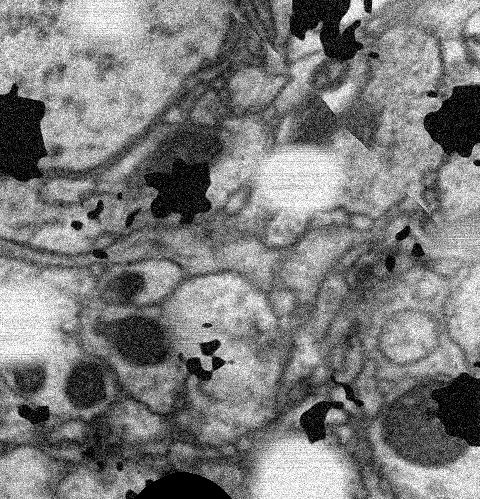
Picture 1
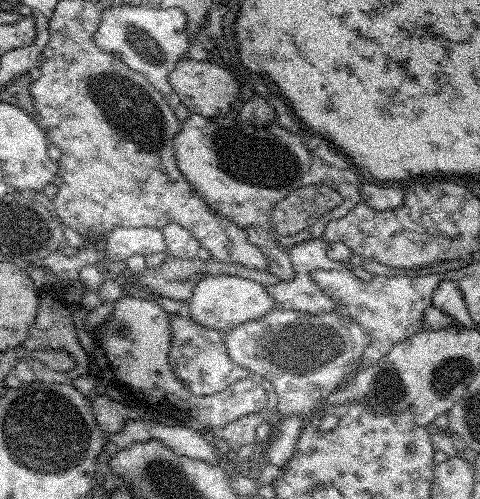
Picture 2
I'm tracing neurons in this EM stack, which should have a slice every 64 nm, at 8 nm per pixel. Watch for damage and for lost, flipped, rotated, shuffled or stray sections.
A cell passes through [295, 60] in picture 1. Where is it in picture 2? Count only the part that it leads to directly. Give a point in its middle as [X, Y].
[151, 41]

